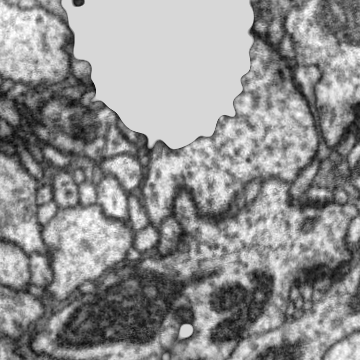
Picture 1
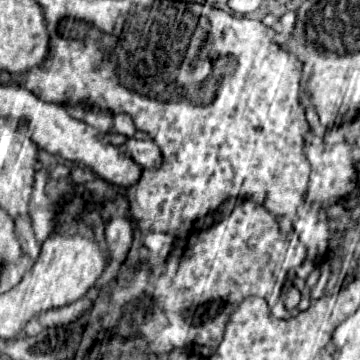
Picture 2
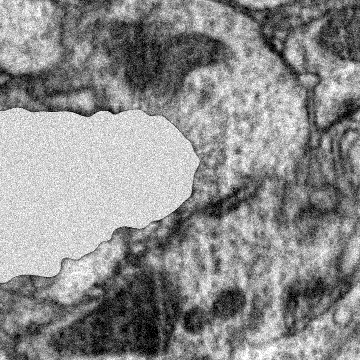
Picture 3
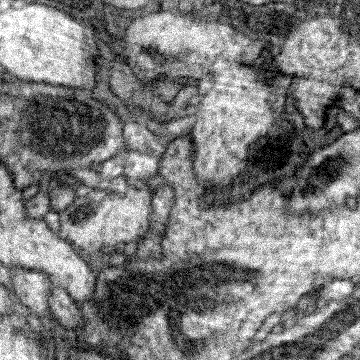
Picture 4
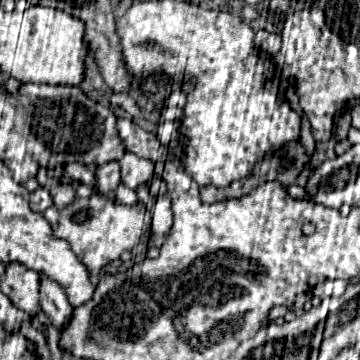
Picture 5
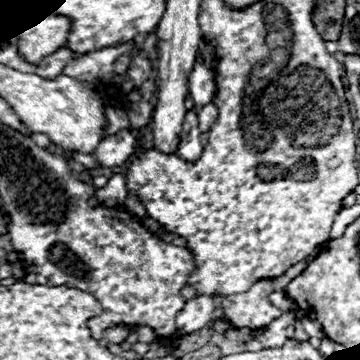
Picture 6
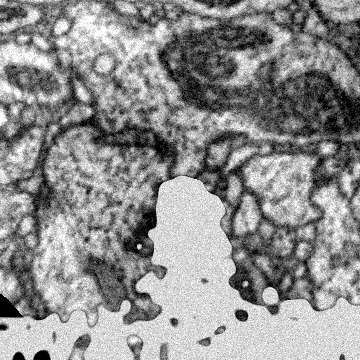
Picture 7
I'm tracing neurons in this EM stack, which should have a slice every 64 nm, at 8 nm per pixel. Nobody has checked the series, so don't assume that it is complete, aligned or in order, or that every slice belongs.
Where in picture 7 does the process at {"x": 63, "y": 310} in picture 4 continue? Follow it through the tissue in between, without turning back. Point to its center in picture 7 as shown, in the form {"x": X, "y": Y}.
{"x": 348, "y": 177}

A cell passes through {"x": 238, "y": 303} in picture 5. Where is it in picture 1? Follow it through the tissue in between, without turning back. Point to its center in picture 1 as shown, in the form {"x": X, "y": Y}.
{"x": 232, "y": 279}

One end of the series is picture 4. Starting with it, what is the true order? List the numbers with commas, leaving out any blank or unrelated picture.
4, 5, 7, 1, 3, 6, 2

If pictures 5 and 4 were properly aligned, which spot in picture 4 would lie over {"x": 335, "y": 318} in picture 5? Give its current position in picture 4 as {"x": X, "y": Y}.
{"x": 340, "y": 318}

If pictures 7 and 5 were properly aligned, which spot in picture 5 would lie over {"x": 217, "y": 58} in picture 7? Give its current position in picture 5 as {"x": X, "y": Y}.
{"x": 225, "y": 303}

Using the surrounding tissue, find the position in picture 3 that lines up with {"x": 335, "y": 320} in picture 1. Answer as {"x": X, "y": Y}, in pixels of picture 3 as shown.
{"x": 331, "y": 338}

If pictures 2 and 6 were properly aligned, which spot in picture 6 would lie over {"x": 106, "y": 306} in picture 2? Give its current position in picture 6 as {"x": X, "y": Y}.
{"x": 38, "y": 163}

